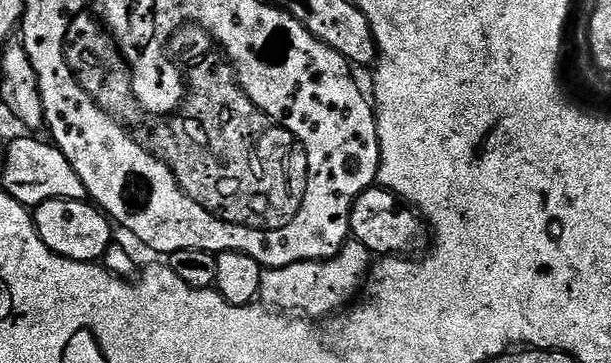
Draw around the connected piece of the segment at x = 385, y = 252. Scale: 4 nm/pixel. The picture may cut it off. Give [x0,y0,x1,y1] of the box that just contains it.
[350,184,428,256]

